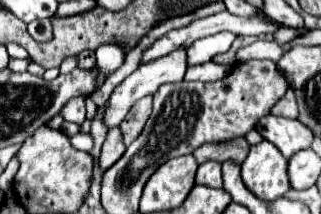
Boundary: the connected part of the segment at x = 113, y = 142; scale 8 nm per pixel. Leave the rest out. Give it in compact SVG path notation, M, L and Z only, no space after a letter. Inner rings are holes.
M119 127L111 128L109 134L107 134L107 140L103 144L103 150L101 150L101 158L99 158L101 170L106 171L111 168L125 151L126 147L123 143L123 136Z

